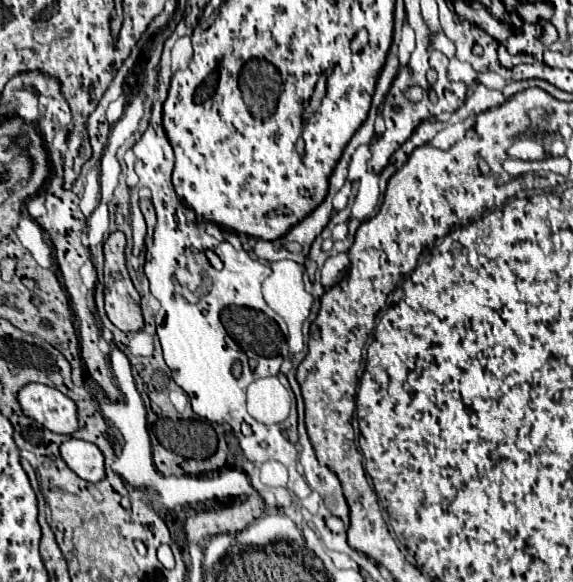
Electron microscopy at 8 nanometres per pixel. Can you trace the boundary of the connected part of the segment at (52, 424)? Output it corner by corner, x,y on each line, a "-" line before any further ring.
26,384
18,400
24,414
38,420
44,428
68,436
78,430
78,408
74,400
52,386

